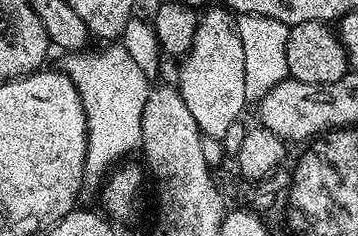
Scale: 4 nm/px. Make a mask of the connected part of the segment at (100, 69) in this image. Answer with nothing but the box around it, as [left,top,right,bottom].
[63,45,151,188]

